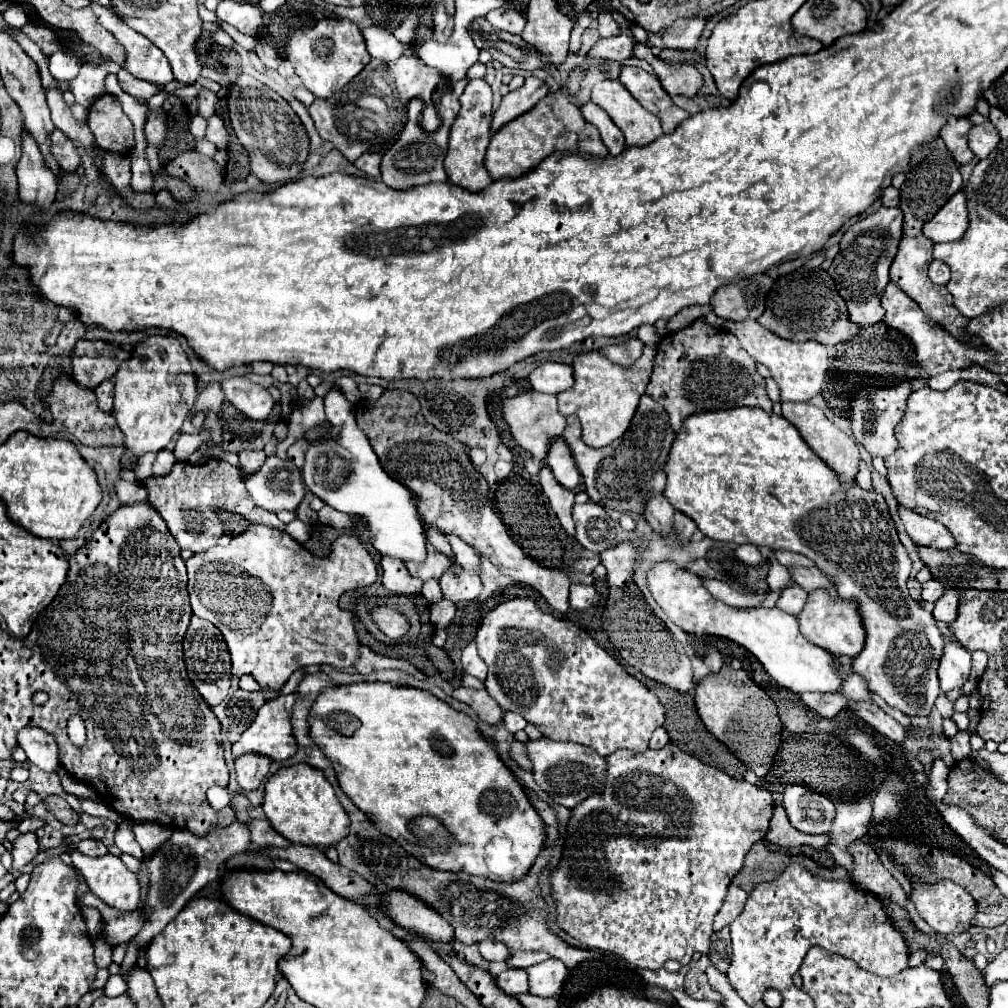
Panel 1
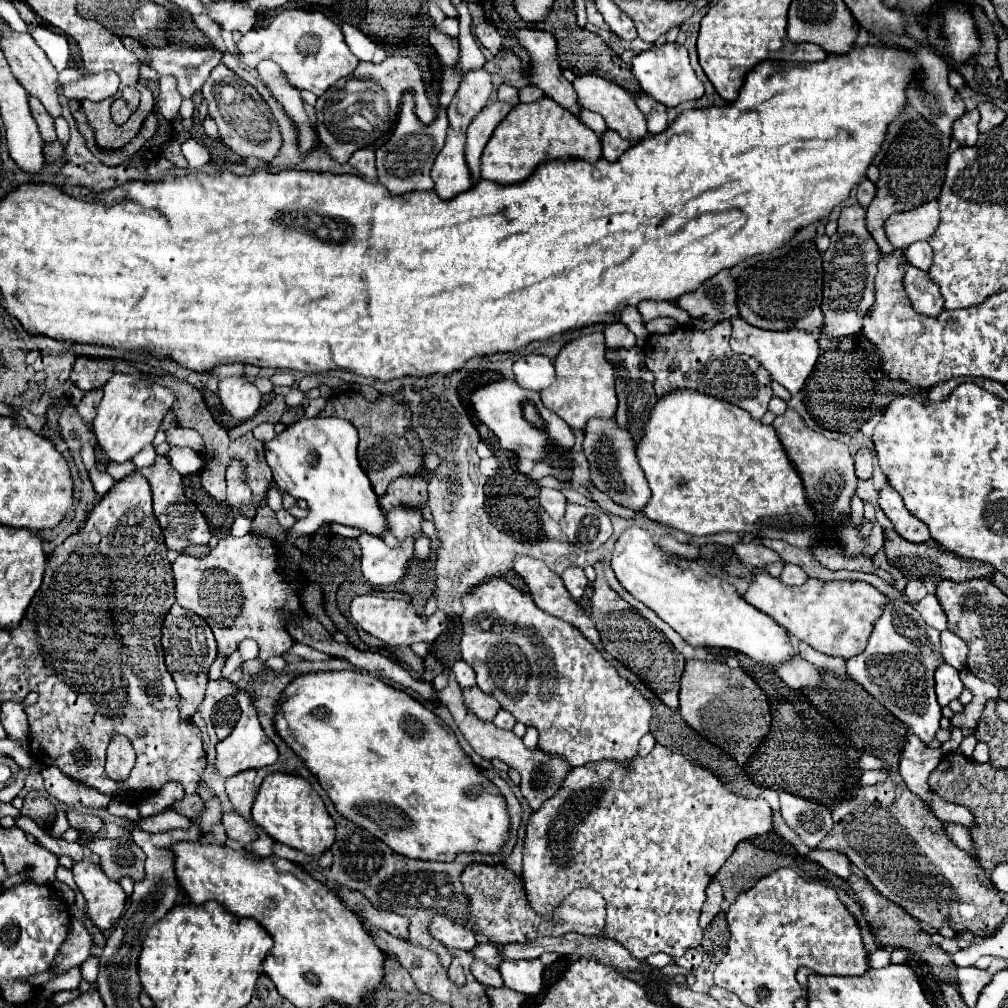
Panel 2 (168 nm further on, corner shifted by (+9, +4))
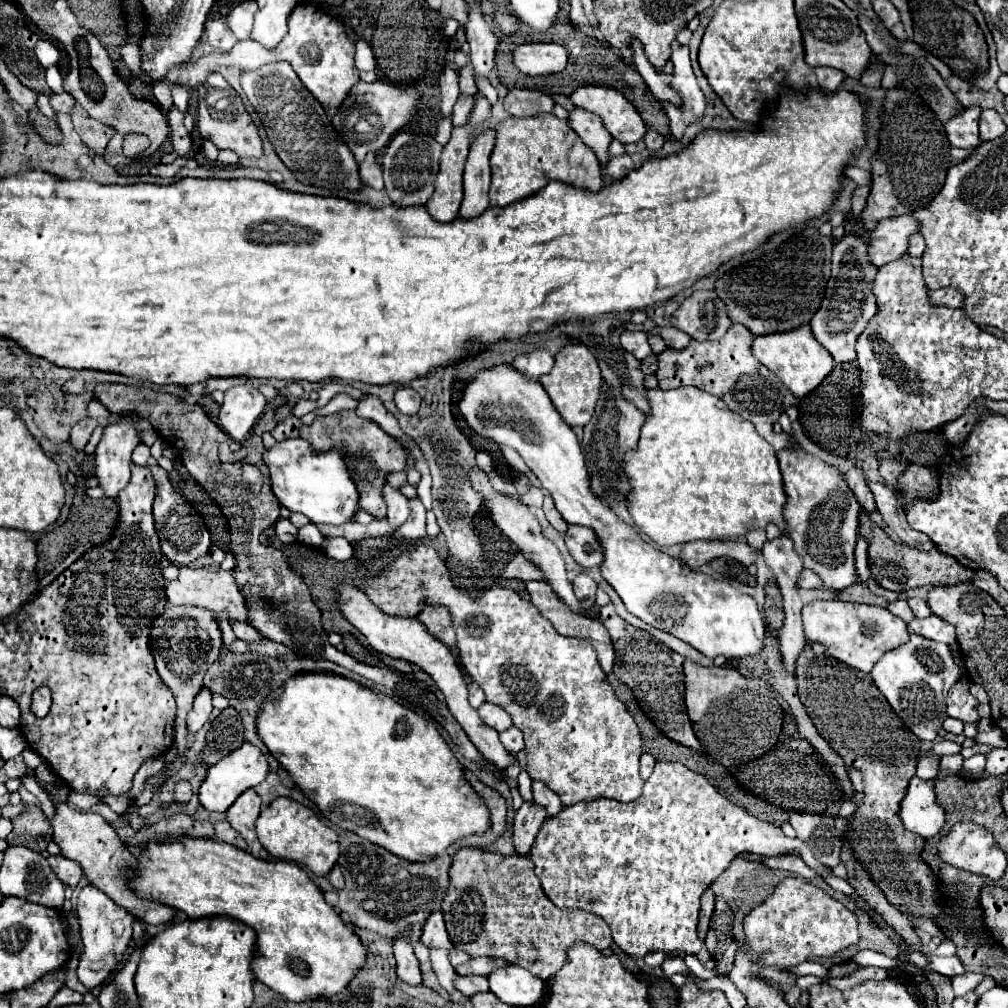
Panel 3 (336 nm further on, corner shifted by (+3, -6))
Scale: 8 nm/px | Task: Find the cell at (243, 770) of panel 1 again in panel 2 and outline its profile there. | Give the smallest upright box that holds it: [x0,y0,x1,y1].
[225,768,255,822]

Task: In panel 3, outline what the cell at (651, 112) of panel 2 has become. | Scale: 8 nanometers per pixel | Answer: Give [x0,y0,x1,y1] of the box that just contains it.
[645,130,665,152]

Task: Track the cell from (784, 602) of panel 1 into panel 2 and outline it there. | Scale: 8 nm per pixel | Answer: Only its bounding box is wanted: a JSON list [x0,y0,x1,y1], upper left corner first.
[779,564,809,586]

